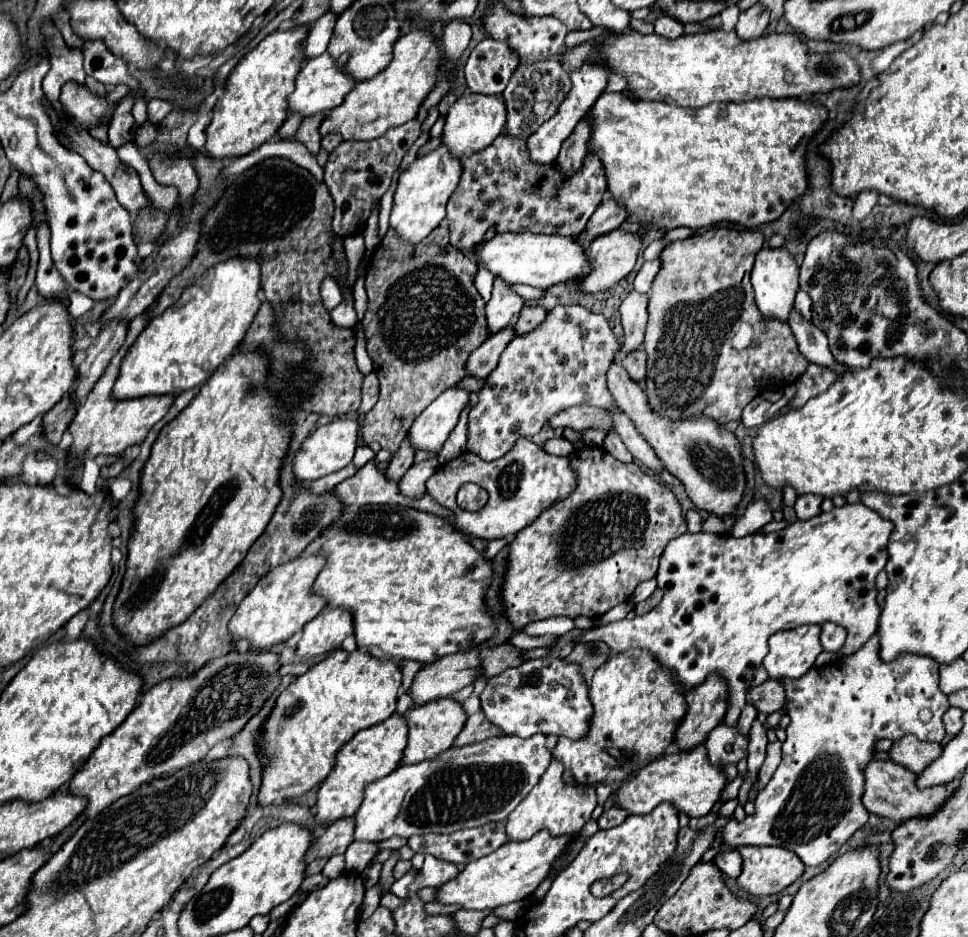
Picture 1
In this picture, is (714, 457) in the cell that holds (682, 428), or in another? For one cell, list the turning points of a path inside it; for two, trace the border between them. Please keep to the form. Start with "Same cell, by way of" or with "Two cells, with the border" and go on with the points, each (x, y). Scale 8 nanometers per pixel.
Same cell, by way of (699, 440)

